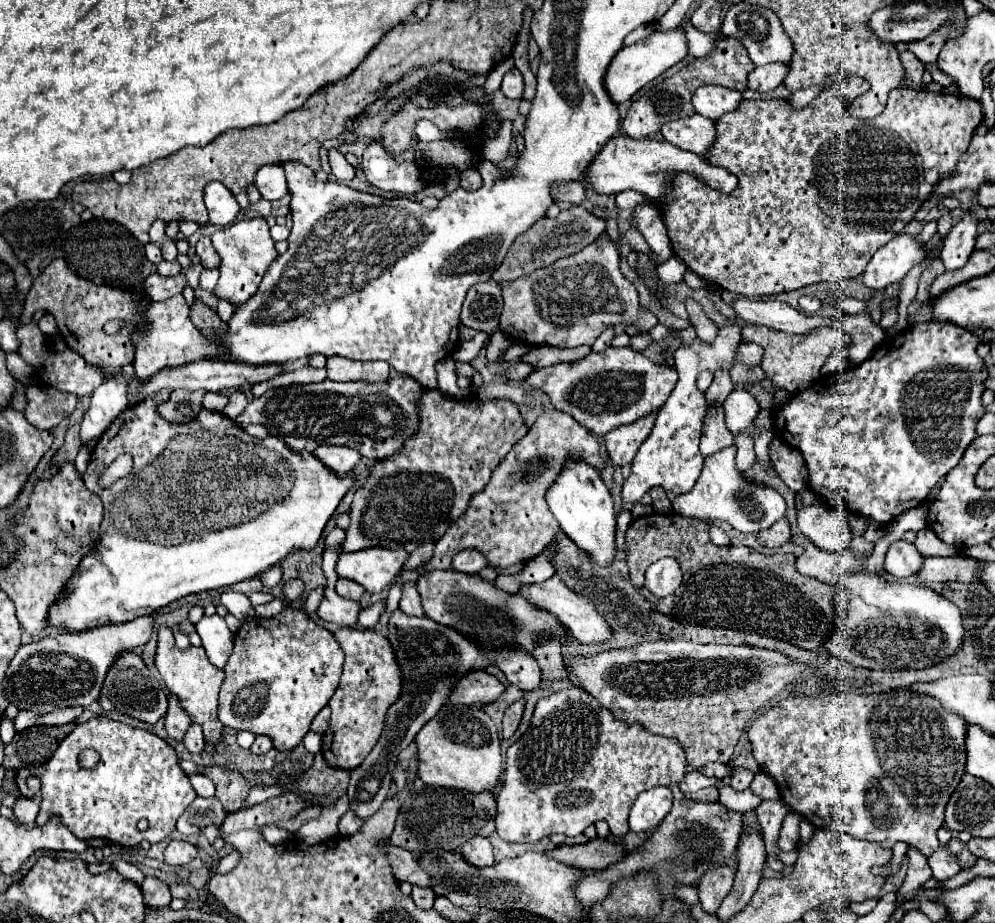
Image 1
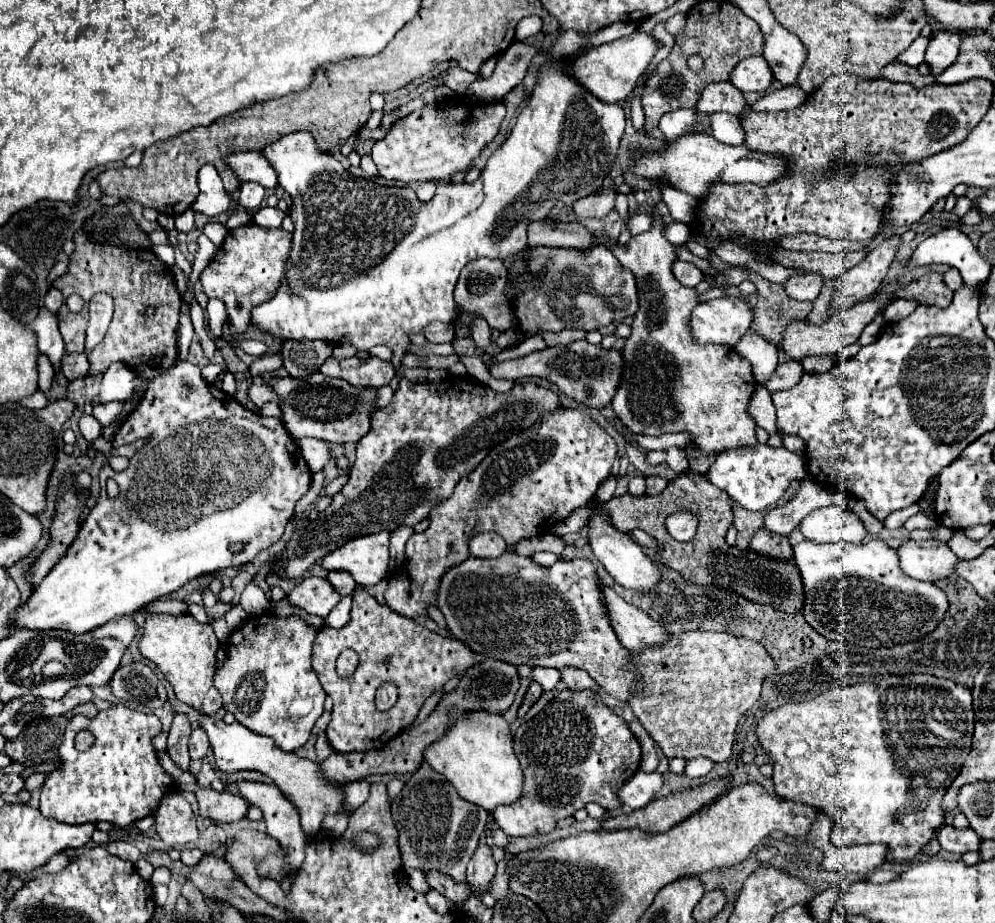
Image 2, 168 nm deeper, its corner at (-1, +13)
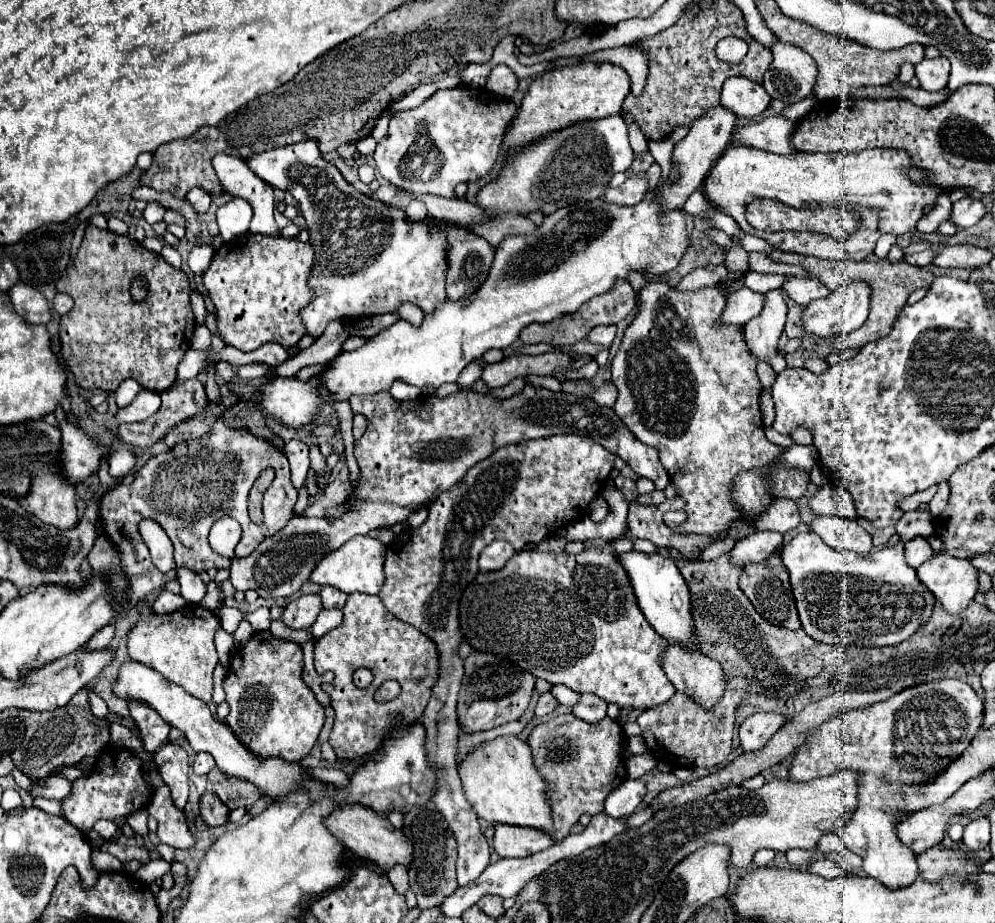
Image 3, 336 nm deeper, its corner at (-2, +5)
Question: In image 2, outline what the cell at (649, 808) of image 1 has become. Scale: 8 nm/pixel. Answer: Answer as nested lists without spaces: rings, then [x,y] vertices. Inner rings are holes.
[[[637,771],[623,787],[621,787],[621,801],[629,809],[643,809],[653,799],[659,797],[663,787],[663,775],[661,773],[643,773]]]

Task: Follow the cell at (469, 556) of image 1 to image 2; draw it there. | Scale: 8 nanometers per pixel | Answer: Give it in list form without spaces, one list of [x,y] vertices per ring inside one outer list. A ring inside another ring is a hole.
[[[477,533],[471,541],[469,541],[469,553],[473,557],[501,557],[505,553],[507,545],[503,541],[501,535],[497,533]]]

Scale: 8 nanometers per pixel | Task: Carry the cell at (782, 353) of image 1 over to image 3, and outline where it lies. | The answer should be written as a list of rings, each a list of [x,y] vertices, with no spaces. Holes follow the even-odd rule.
[[[776,251],[770,253],[770,257],[776,257],[776,261],[782,263],[800,263],[810,271],[810,277],[820,279],[831,291],[838,287],[848,285],[852,281],[866,281],[870,283],[870,315],[866,319],[866,325],[862,329],[846,335],[846,337],[838,337],[836,339],[836,349],[844,351],[848,347],[862,347],[870,341],[876,341],[880,337],[886,337],[886,333],[890,333],[890,325],[894,323],[894,317],[902,311],[902,307],[906,305],[906,299],[912,291],[924,287],[928,289],[930,283],[934,281],[932,271],[910,265],[906,261],[898,263],[898,265],[890,265],[884,259],[866,259],[866,261],[828,261],[828,259],[818,259],[818,257],[802,257],[798,253],[784,253],[784,251]]]

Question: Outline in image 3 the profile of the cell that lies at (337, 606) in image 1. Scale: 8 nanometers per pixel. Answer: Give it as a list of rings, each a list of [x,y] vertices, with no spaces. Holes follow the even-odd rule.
[[[302,595],[284,607],[280,621],[290,629],[308,629],[316,621],[320,611],[322,603],[318,595]]]

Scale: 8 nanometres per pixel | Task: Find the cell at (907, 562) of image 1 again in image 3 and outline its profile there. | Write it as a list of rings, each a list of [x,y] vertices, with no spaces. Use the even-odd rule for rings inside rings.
[[[932,555],[918,569],[918,579],[940,601],[946,613],[962,613],[978,593],[978,569],[950,555]]]

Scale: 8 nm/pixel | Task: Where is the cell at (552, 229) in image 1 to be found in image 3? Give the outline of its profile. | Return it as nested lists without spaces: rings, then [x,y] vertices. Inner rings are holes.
[[[630,175],[620,187],[608,189],[604,193],[606,201],[614,201],[616,205],[638,205],[646,197],[648,191],[648,177],[644,175]]]

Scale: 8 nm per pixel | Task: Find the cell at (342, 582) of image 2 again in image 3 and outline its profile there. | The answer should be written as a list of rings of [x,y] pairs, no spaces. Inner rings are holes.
[[[330,585],[328,587],[322,587],[320,591],[320,599],[322,599],[322,607],[324,609],[342,609],[342,605],[346,603],[346,593],[338,591],[338,589],[332,589]]]

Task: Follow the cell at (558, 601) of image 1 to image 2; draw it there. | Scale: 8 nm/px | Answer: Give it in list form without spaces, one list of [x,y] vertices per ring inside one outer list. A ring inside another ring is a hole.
[[[601,585],[601,599],[605,601],[605,613],[613,627],[613,633],[625,649],[643,649],[647,645],[659,645],[669,637],[669,631],[653,619],[649,619],[637,607],[625,603],[613,589]]]

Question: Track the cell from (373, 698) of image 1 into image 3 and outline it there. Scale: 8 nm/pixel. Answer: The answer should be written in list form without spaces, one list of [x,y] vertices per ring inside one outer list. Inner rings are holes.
[[[352,593],[348,595],[342,613],[342,623],[316,641],[314,667],[318,675],[324,675],[326,671],[334,673],[332,683],[322,683],[322,689],[328,693],[330,705],[336,713],[330,745],[334,747],[338,759],[362,759],[380,747],[384,731],[392,725],[398,713],[402,713],[406,723],[418,721],[422,717],[434,681],[438,679],[438,651],[422,631],[396,619],[384,607],[378,595]],[[360,667],[370,669],[374,675],[366,689],[358,689],[352,681],[354,671]],[[386,679],[396,679],[402,691],[388,703],[376,703],[374,691]]]

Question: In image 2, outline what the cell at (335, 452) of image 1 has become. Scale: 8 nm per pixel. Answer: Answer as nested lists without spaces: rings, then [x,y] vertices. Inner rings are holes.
[[[305,437],[305,439],[297,439],[297,445],[299,445],[299,449],[301,449],[301,453],[303,453],[303,457],[309,463],[309,469],[313,473],[323,471],[327,461],[333,459],[331,447],[323,439],[311,439],[311,437],[307,439]]]

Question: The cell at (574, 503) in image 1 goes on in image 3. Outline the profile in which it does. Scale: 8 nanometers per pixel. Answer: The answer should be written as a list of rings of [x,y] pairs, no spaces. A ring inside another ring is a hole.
[[[630,551],[620,555],[620,561],[624,569],[628,571],[628,577],[634,585],[634,593],[638,597],[638,605],[644,613],[644,617],[650,621],[650,625],[656,629],[658,635],[662,635],[670,643],[678,643],[686,649],[700,651],[700,641],[696,639],[696,627],[692,619],[692,601],[688,585],[676,567],[674,559],[662,557],[658,553],[648,555],[640,551]]]

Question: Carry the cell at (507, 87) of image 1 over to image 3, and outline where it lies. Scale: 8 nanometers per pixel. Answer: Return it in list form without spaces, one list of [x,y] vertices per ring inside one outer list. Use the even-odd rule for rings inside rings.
[[[496,65],[490,71],[488,81],[486,81],[486,91],[490,91],[492,95],[496,95],[500,99],[510,99],[514,95],[516,87],[518,87],[518,79],[512,73],[512,69],[506,65]]]

